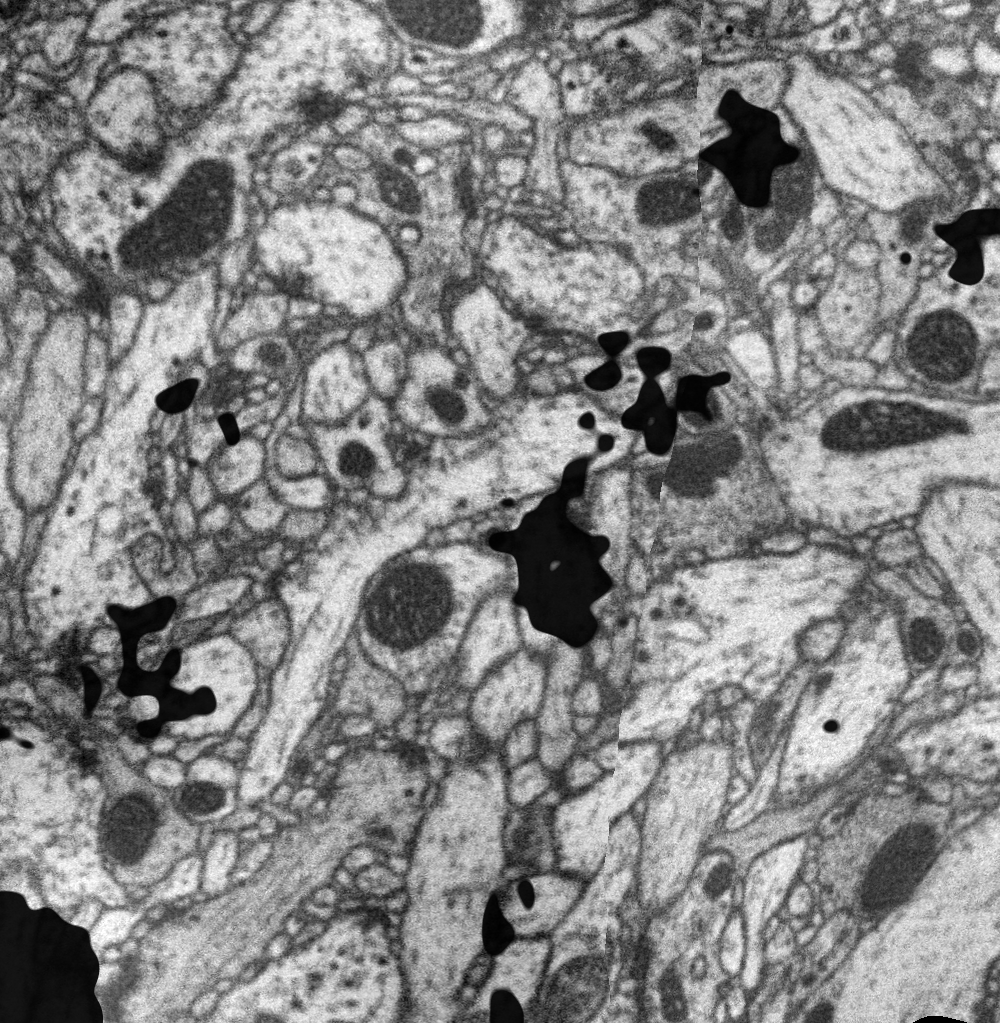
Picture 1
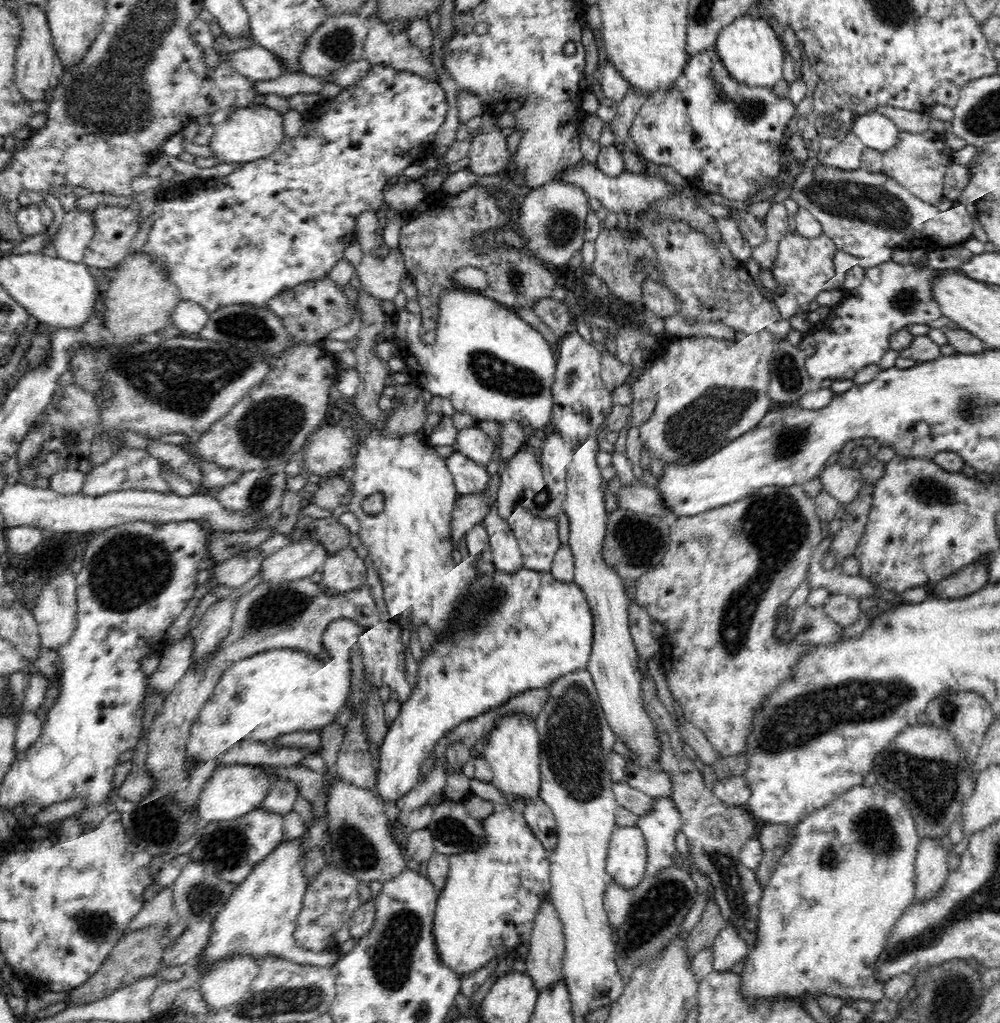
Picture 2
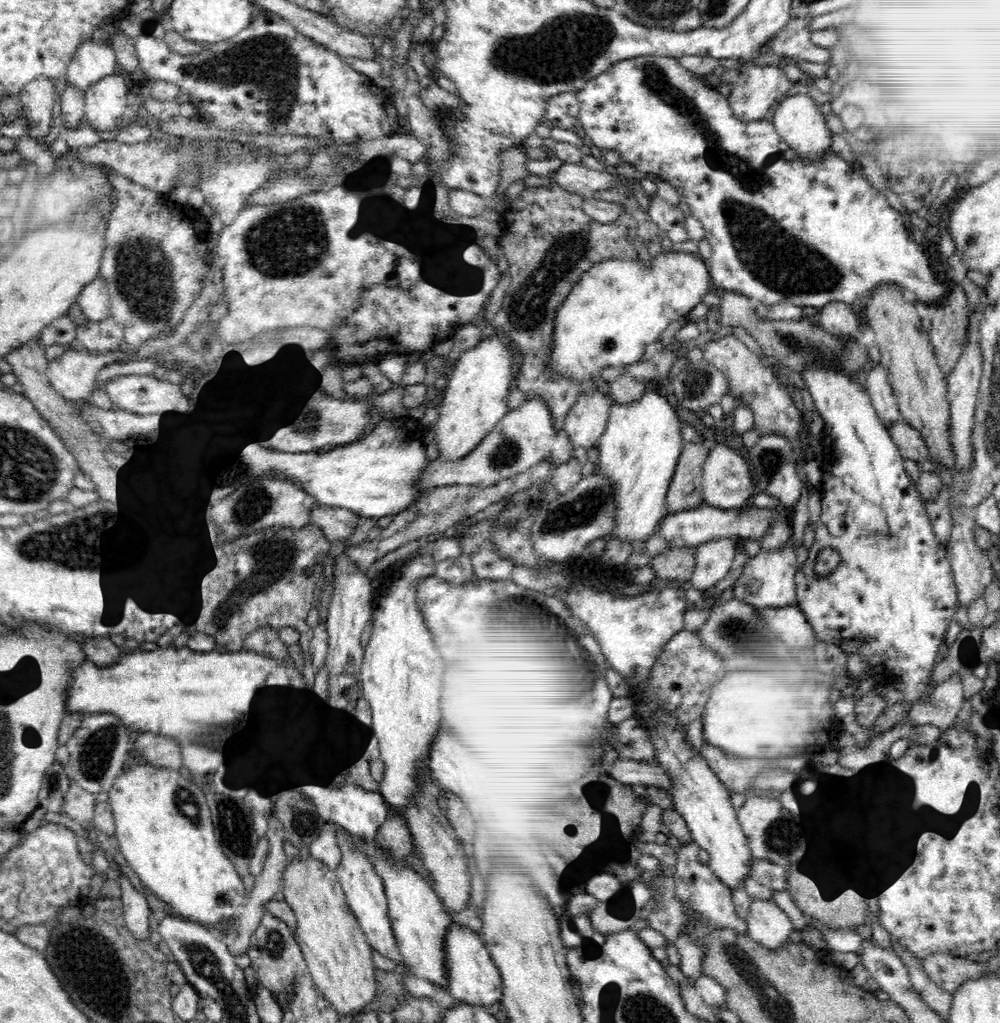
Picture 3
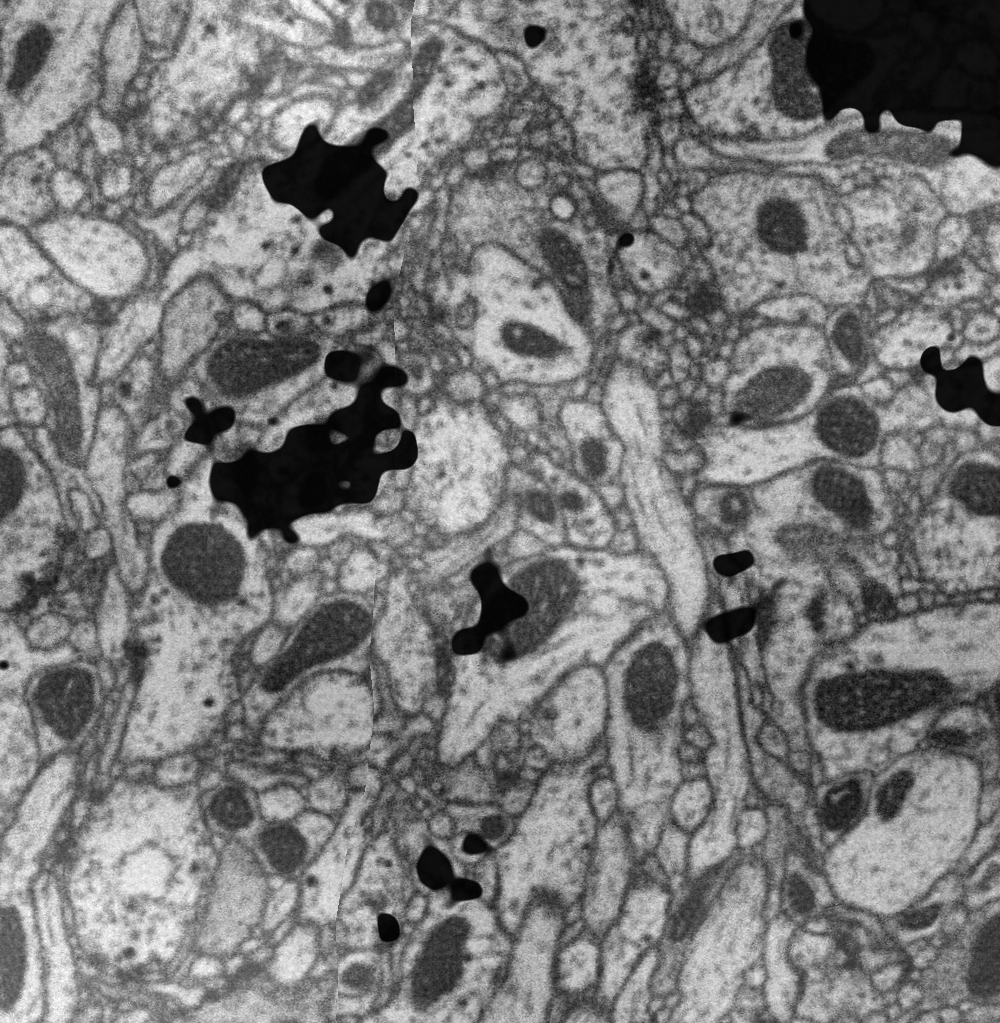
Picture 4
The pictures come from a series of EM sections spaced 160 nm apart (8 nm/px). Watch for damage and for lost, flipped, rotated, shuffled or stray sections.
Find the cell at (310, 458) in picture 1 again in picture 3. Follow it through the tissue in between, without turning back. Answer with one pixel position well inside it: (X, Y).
(684, 491)

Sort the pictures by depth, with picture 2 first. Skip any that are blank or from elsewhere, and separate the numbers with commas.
2, 4, 3, 1

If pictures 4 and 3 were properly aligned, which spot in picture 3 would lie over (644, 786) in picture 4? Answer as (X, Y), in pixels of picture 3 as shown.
(414, 814)

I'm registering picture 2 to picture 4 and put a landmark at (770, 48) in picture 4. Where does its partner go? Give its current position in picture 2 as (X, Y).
(692, 71)

